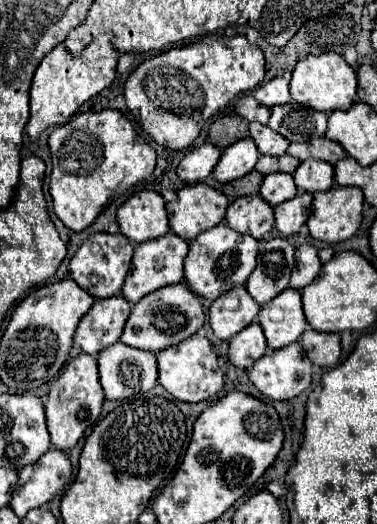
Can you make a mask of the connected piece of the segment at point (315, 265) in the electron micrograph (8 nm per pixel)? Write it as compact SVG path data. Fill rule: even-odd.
M301 244L297 248L297 268L291 274L289 286L295 290L303 290L307 284L311 284L311 280L315 280L319 270L321 270L319 250L311 244Z

